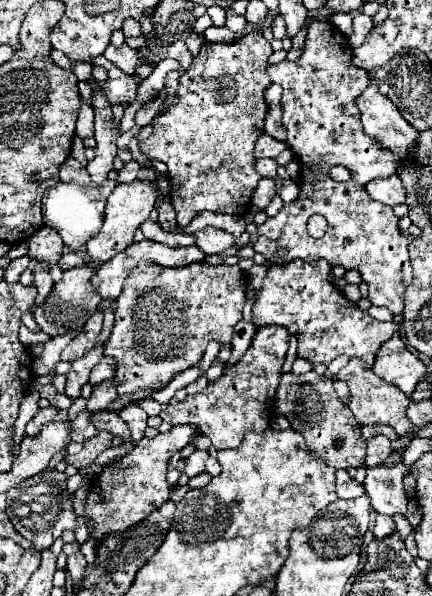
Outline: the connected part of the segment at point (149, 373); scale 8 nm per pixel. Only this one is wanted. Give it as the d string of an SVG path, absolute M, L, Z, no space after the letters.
M142 261L130 271L130 277L124 283L124 289L116 303L116 323L108 345L104 347L104 355L114 357L118 361L118 369L114 375L114 383L118 395L134 393L140 387L158 387L160 383L170 381L174 375L186 371L196 365L208 341L230 343L234 325L242 319L242 307L246 301L246 275L238 269L238 265L208 265L208 263L192 263L190 267L162 267L152 261Z

